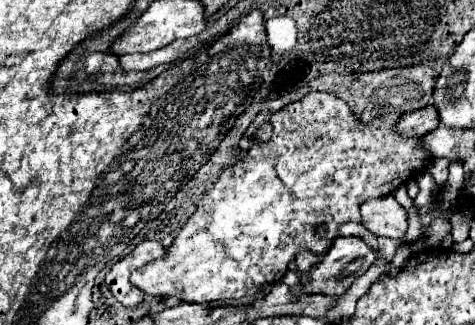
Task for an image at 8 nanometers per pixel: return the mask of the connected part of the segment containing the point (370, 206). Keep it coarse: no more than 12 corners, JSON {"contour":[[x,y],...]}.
{"contour":[[394,196],[366,200],[362,224],[388,236],[388,222],[408,222]]}

